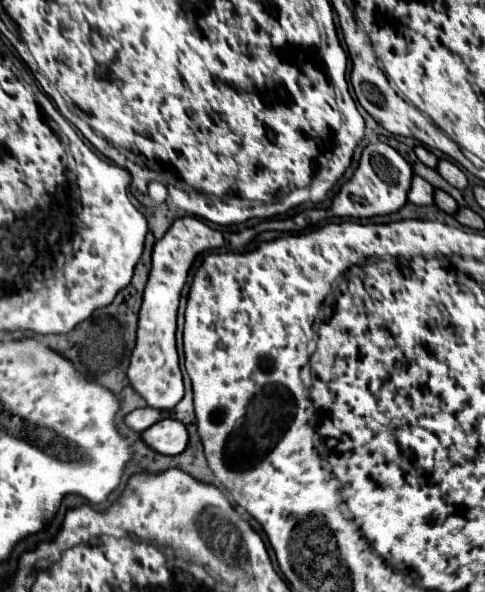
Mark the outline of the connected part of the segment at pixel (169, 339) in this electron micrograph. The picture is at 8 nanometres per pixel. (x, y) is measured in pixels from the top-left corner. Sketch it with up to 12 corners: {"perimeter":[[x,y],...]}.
{"perimeter":[[175,219],[153,247],[127,377],[155,409],[183,399],[175,349],[181,289],[195,257],[240,249],[303,220],[227,232]]}

